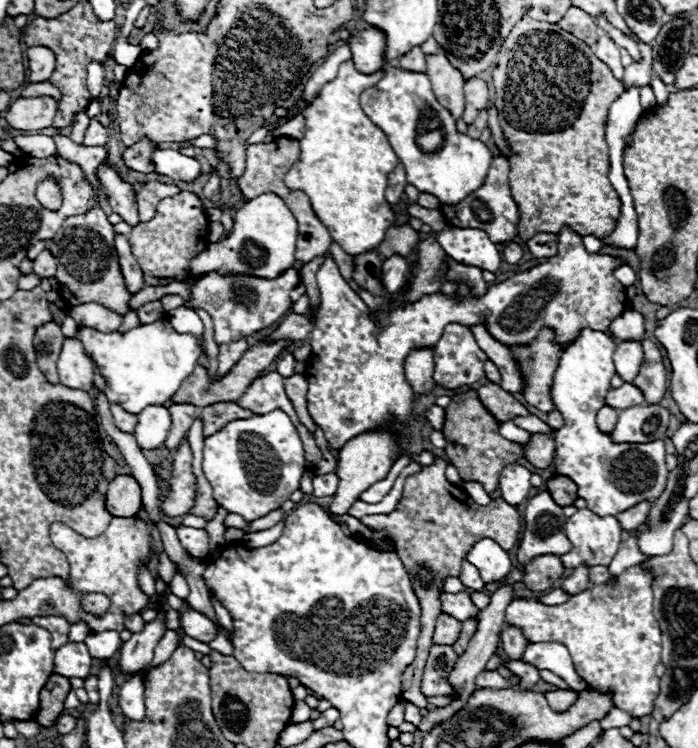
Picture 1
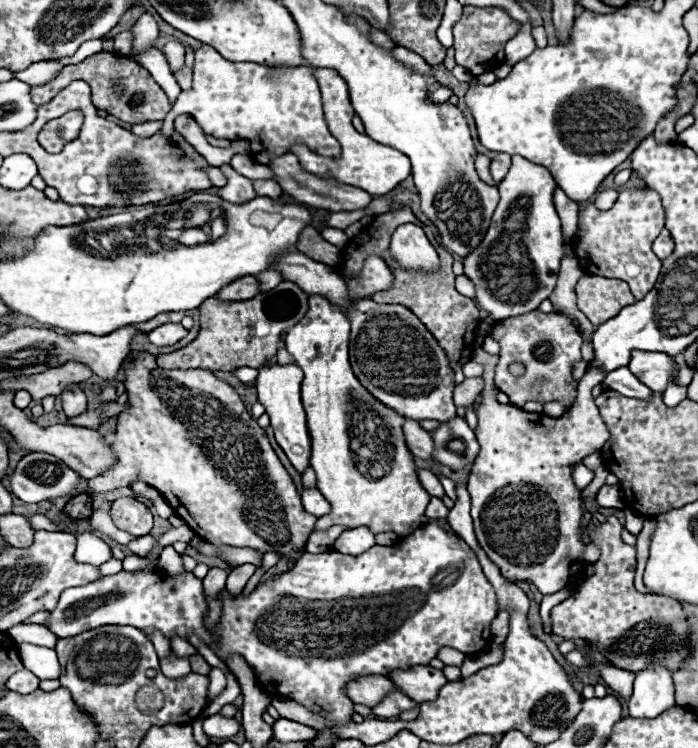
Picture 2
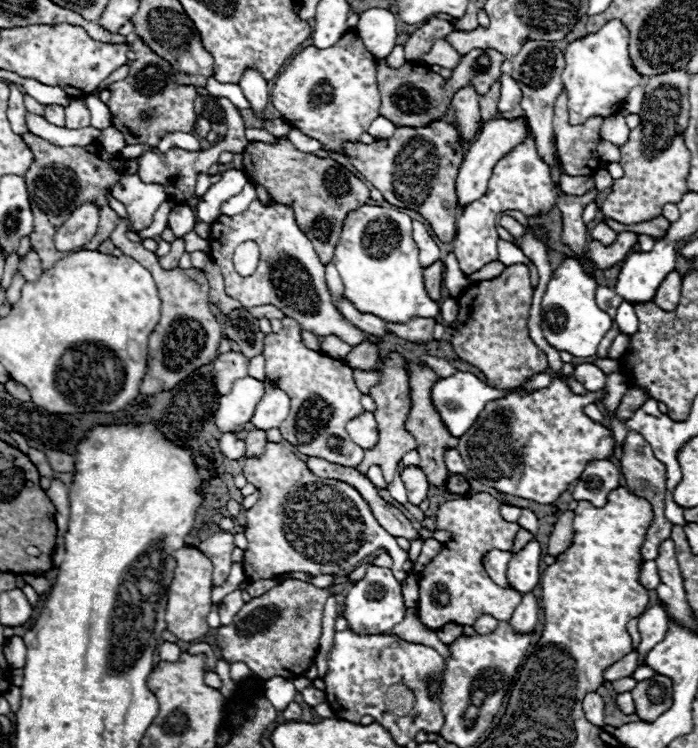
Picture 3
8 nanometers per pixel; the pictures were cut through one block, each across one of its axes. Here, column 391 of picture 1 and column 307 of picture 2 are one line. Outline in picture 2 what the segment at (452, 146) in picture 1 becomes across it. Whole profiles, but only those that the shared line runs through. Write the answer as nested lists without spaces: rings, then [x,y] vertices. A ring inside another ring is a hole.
[[[204,44],[196,50],[192,88],[178,96],[172,112],[190,114],[206,134],[216,138],[250,140],[256,160],[260,156],[282,156],[294,142],[304,142],[322,156],[340,154],[338,140],[328,132],[320,88],[310,66],[270,68],[254,62],[232,64],[212,46]]]

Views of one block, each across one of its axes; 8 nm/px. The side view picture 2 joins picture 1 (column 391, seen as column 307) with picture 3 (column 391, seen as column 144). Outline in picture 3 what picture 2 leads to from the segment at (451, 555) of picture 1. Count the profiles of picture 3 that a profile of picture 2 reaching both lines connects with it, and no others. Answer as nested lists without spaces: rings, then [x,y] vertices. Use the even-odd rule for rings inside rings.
[[[390,352],[386,358],[382,358],[382,368],[378,370],[378,384],[370,388],[370,396],[376,402],[376,422],[378,422],[378,444],[370,450],[364,450],[364,460],[358,464],[358,472],[366,476],[370,466],[380,466],[384,472],[384,480],[390,484],[394,480],[394,474],[398,470],[398,464],[402,456],[416,448],[414,438],[404,430],[404,420],[410,412],[410,386],[408,386],[408,374],[404,370],[404,356]]]

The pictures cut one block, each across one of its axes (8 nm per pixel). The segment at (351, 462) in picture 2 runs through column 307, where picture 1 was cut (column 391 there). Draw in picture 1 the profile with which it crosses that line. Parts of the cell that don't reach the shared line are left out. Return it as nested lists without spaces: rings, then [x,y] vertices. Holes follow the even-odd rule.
[[[564,226],[558,234],[556,256],[488,288],[482,298],[458,302],[440,292],[428,294],[394,312],[380,312],[380,320],[372,322],[368,306],[340,276],[338,264],[328,252],[316,274],[322,306],[318,324],[310,334],[314,356],[310,356],[304,372],[308,378],[308,412],[324,430],[328,444],[338,450],[350,438],[386,424],[392,416],[404,426],[402,438],[406,442],[412,388],[406,382],[402,362],[412,348],[434,346],[450,322],[482,324],[502,344],[526,344],[544,326],[556,332],[558,342],[572,342],[582,328],[606,330],[628,304],[626,288],[614,278],[614,268],[622,264],[628,264],[626,258],[586,252],[580,234]]]

